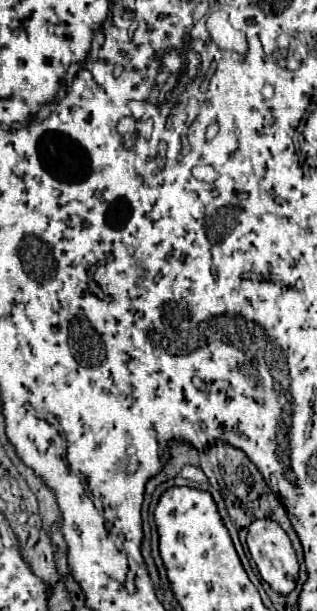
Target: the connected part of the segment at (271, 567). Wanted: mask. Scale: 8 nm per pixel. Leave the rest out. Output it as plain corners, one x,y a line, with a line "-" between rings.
254,521
248,529
248,549
262,579
278,593
286,595
298,579
298,559
294,547
276,521

